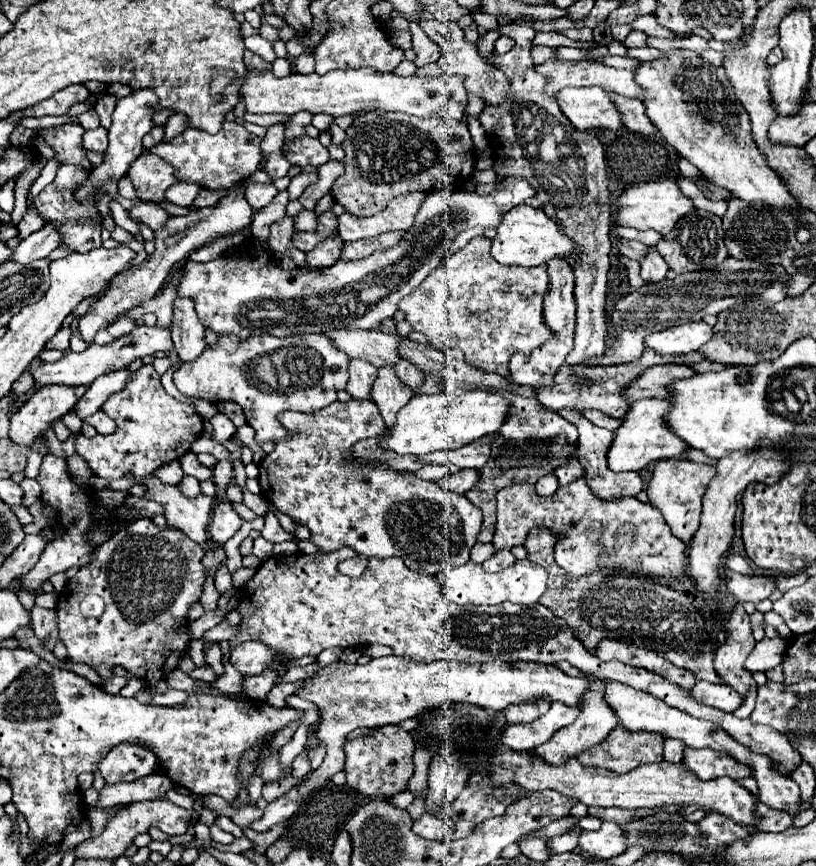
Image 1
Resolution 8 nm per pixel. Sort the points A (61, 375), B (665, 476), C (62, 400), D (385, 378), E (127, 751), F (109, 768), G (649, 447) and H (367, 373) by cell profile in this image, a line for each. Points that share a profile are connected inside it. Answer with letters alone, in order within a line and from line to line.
A
B
C
D
E F
G
H

